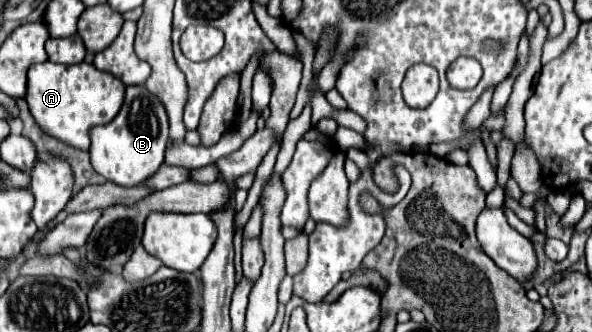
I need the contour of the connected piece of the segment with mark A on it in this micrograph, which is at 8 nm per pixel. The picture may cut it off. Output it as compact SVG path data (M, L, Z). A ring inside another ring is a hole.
M44 61L28 69L26 101L32 117L46 135L88 151L88 129L94 125L106 125L116 117L124 99L124 89L126 85L118 77L98 71L90 63L58 65Z

